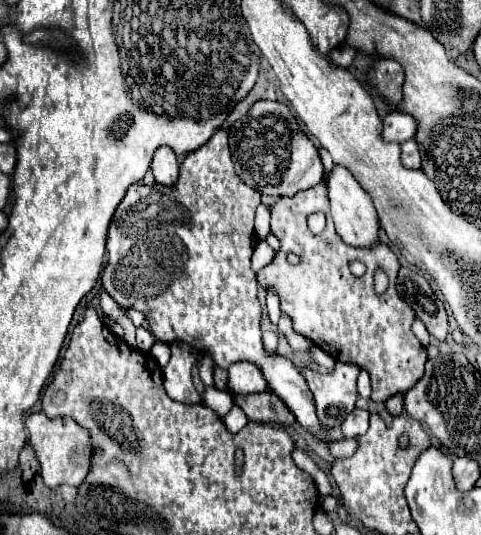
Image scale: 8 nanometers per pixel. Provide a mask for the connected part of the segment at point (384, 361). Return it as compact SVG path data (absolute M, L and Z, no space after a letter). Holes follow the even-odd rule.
M325 183L301 191L295 197L281 197L271 207L271 233L279 237L281 249L275 259L257 273L257 279L261 287L273 289L279 295L281 315L287 315L293 321L293 329L337 361L355 363L361 369L367 369L373 387L371 401L387 401L395 393L409 391L423 377L427 351L419 339L411 335L411 323L415 319L413 309L395 291L399 271L397 255L385 243L379 243L373 251L345 245L329 215ZM315 211L325 211L327 215L327 227L321 235L313 235L307 227L307 217ZM289 253L303 255L301 263L291 265L287 261ZM355 259L367 265L367 271L361 277L355 277L349 271L349 263ZM375 269L383 269L389 275L389 289L383 295L377 295L373 289Z

